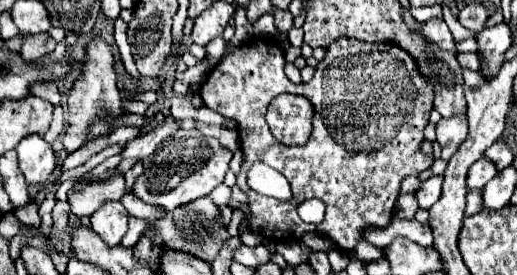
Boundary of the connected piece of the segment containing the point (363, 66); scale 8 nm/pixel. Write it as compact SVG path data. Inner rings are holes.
M356 39L344 41L344 47L352 45L360 47L364 55L336 55L336 41L326 49L326 57L316 65L316 73L310 83L294 85L284 75L284 53L278 45L268 41L258 41L256 45L238 47L232 55L222 57L222 61L214 67L214 71L206 77L200 87L200 97L204 105L222 117L234 119L238 123L240 133L240 149L244 153L244 163L238 177L238 187L248 195L248 231L260 233L268 239L284 239L284 237L302 237L304 233L322 233L330 237L342 251L354 251L356 243L362 239L362 233L370 227L386 227L392 221L394 203L400 195L402 179L414 175L418 177L422 171L430 169L434 159L422 153L420 145L424 141L424 127L428 125L428 117L432 111L432 97L434 89L428 81L418 75L418 65L414 59L400 47L384 43L362 43ZM280 93L294 93L304 95L314 105L314 119L312 119L312 135L306 145L286 147L278 143L268 125L266 125L266 109L268 103ZM262 161L276 171L284 171L282 175L288 179L292 189L290 201L276 201L268 197L260 197L260 193L252 191L246 185L246 173L256 163ZM318 197L326 203L326 219L320 225L308 225L298 217L296 207L306 201Z

